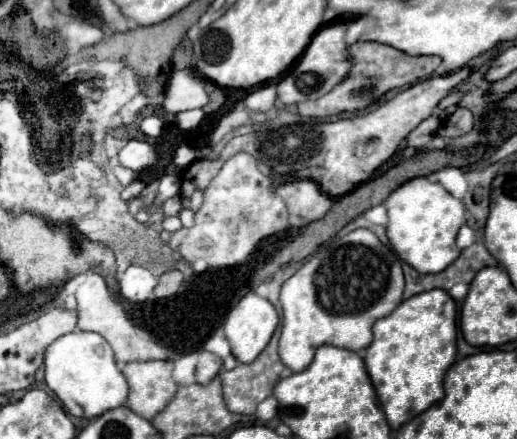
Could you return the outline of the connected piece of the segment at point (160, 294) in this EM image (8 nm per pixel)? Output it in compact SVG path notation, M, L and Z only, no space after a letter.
M179 270L165 272L165 274L159 278L159 284L157 284L157 288L155 288L155 296L157 296L157 298L169 298L171 294L177 294L181 282L183 282L183 274L181 274Z

